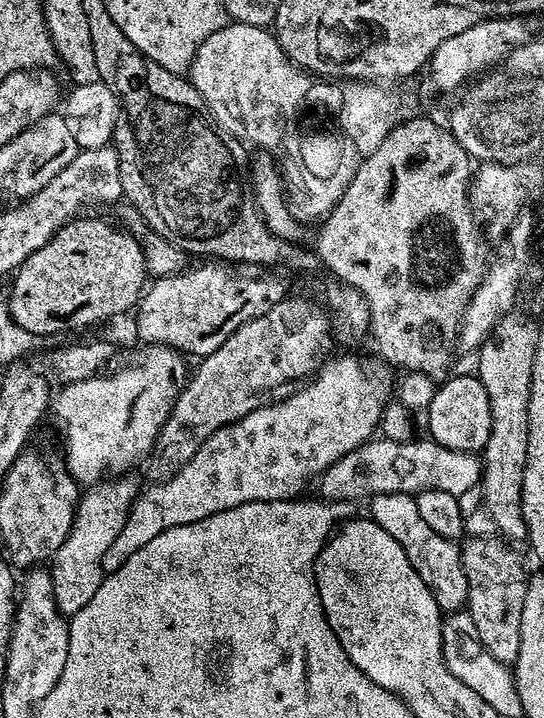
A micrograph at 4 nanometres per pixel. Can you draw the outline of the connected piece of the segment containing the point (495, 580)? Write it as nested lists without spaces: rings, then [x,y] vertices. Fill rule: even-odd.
[[[470,538],[465,543],[464,541],[460,546],[460,556],[461,556],[461,566],[466,574],[467,582],[469,584],[469,594],[467,601],[467,611],[471,620],[474,623],[474,634],[477,638],[478,642],[482,645],[483,649],[490,653],[494,659],[500,661],[504,665],[510,666],[513,665],[519,654],[520,648],[520,626],[522,624],[522,610],[524,608],[524,600],[526,600],[526,592],[528,586],[528,572],[524,570],[524,564],[519,556],[519,554],[513,549],[515,548],[511,543],[508,543],[506,540],[502,538]]]

